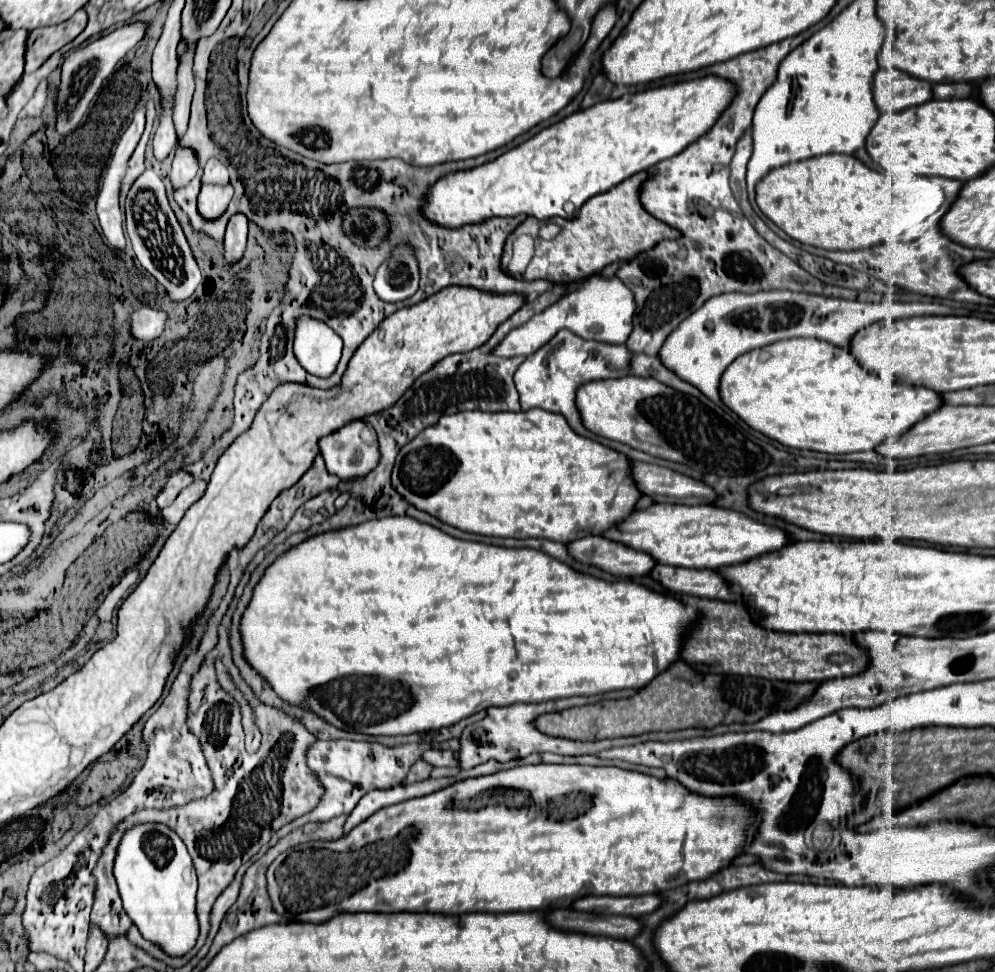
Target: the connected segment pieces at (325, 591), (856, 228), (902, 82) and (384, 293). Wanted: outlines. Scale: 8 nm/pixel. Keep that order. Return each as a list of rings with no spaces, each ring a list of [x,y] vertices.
[[[387,516],[311,536],[277,556],[277,560],[257,582],[253,598],[243,612],[239,632],[243,642],[243,658],[259,676],[269,682],[281,700],[303,710],[307,704],[311,712],[341,730],[355,730],[369,736],[397,736],[439,730],[491,706],[593,696],[623,688],[639,690],[679,658],[679,628],[683,628],[683,620],[687,620],[687,616],[691,616],[691,612],[687,612],[683,604],[667,600],[667,596],[655,594],[633,582],[605,582],[579,574],[545,552],[457,540],[437,528],[431,528],[429,524],[419,524],[409,516]]]
[[[823,154],[807,158],[801,162],[791,162],[787,166],[773,168],[757,182],[757,206],[759,210],[777,224],[787,236],[801,244],[819,246],[825,250],[855,250],[871,248],[873,244],[885,242],[891,236],[899,236],[907,228],[923,222],[927,216],[939,210],[943,204],[943,188],[939,188],[937,178],[913,176],[905,184],[897,184],[883,172],[867,168],[861,160],[847,154]]]
[[[879,68],[873,76],[873,100],[881,112],[901,112],[933,98],[927,80],[913,78],[895,68]]]
[[[399,246],[375,276],[375,292],[385,302],[401,302],[417,292],[419,268],[411,246]]]

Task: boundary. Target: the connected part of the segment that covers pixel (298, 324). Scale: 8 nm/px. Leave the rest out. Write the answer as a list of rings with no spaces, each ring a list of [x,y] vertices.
[[[305,314],[295,320],[293,352],[299,364],[309,374],[323,378],[329,376],[337,368],[341,348],[343,348],[341,336],[335,330],[331,330],[325,322]]]

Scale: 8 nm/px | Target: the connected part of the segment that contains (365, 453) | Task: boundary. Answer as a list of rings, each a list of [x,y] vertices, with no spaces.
[[[355,420],[319,440],[327,470],[341,480],[365,476],[379,462],[377,434],[365,420]]]

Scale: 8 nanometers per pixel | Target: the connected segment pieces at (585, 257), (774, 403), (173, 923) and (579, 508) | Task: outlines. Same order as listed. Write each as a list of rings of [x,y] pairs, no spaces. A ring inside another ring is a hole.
[[[639,172],[611,190],[589,198],[575,218],[553,218],[551,222],[561,226],[561,232],[553,240],[541,240],[537,236],[539,220],[531,218],[531,236],[535,238],[535,256],[531,258],[521,280],[549,280],[553,284],[571,284],[603,270],[613,262],[627,262],[639,252],[645,252],[667,238],[679,238],[681,234],[647,214],[639,202],[639,188],[647,172]]]
[[[815,338],[781,340],[735,358],[721,376],[719,396],[723,404],[731,408],[745,424],[765,434],[767,438],[789,448],[815,450],[825,454],[873,450],[885,438],[901,436],[907,432],[907,428],[917,424],[919,418],[941,406],[937,392],[897,382],[885,382],[861,368],[849,350],[835,348],[833,344],[825,344]]]
[[[141,822],[125,830],[113,864],[123,908],[137,924],[143,938],[157,942],[167,954],[183,956],[195,946],[199,924],[195,914],[197,876],[191,856],[167,824]]]
[[[539,408],[527,412],[473,410],[441,416],[437,424],[425,428],[403,446],[397,454],[391,482],[411,506],[463,532],[501,538],[549,538],[563,544],[573,540],[567,544],[567,552],[577,562],[597,566],[615,576],[643,576],[655,566],[649,554],[593,536],[627,518],[641,498],[639,490],[631,488],[631,480],[625,476],[627,460],[627,456],[595,440],[577,436],[563,416],[555,416],[553,412]]]

